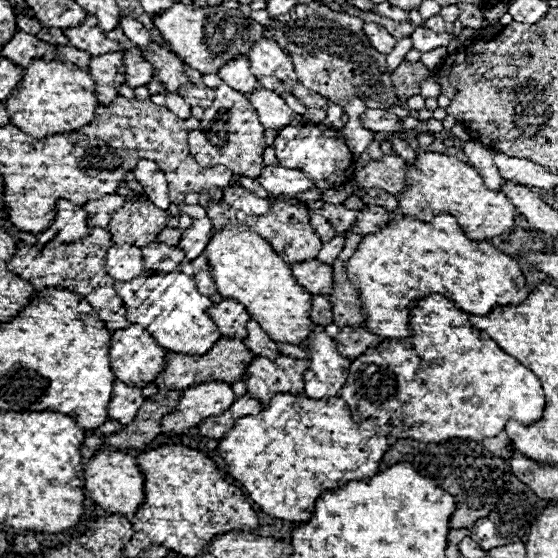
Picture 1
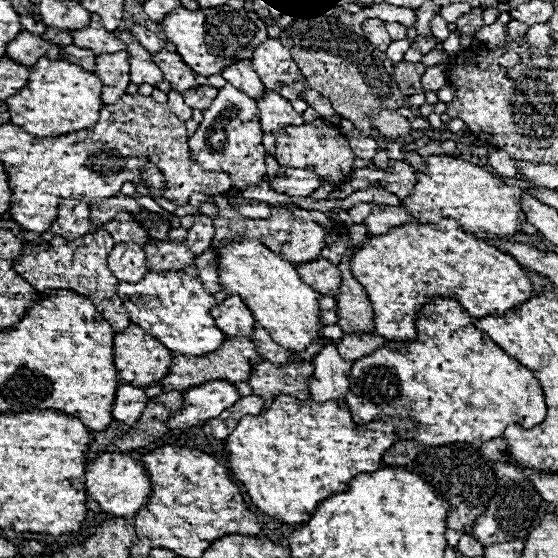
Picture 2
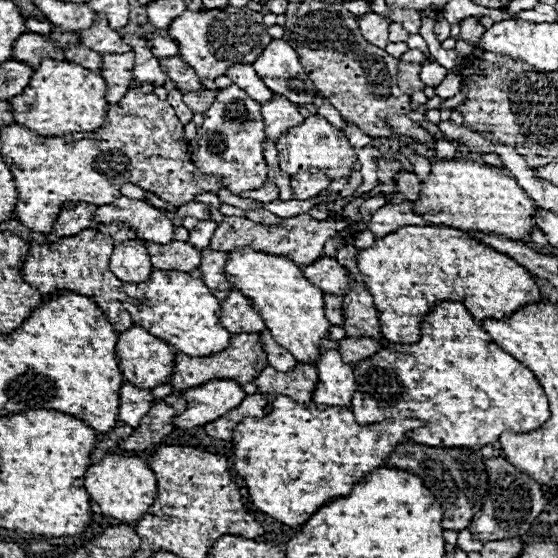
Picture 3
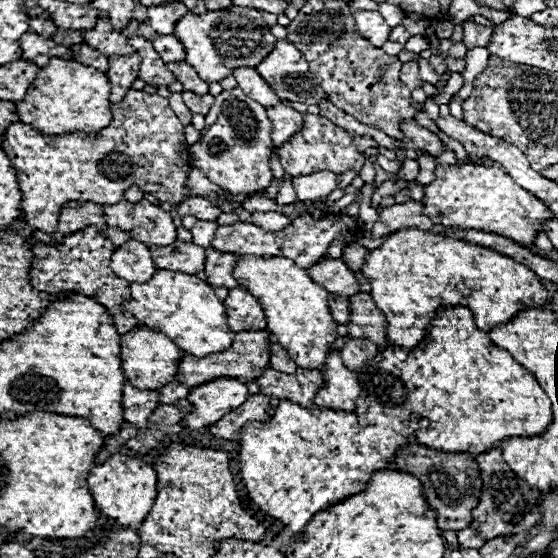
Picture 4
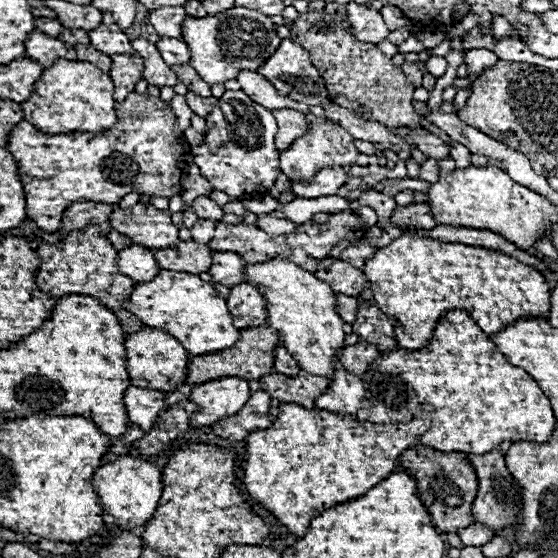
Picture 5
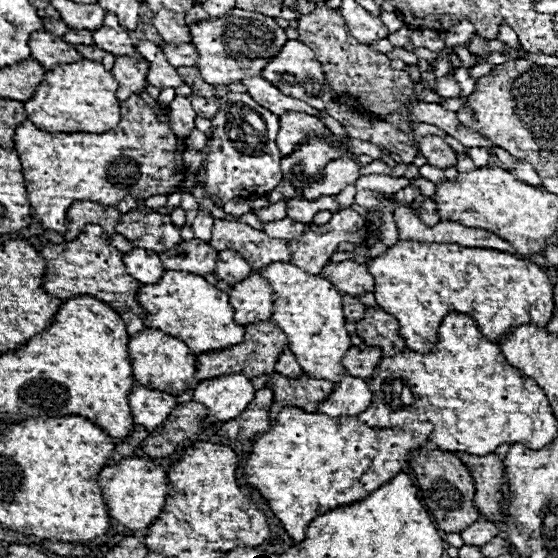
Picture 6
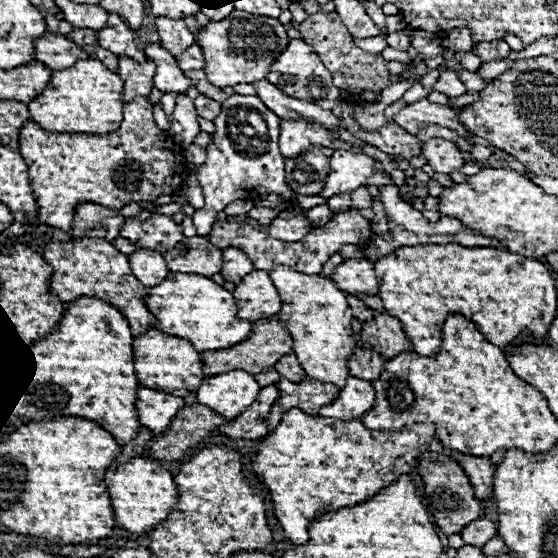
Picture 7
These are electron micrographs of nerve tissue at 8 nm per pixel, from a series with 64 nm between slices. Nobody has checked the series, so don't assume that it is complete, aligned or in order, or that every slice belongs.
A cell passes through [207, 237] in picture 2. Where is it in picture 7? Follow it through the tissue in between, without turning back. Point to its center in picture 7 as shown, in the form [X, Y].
[243, 162]

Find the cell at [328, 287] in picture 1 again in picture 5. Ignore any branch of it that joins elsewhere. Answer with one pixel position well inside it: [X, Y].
[345, 279]

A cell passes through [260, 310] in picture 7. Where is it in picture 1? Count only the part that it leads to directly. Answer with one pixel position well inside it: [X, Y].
[231, 316]

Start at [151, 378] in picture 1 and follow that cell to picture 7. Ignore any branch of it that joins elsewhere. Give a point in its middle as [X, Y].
[167, 364]

